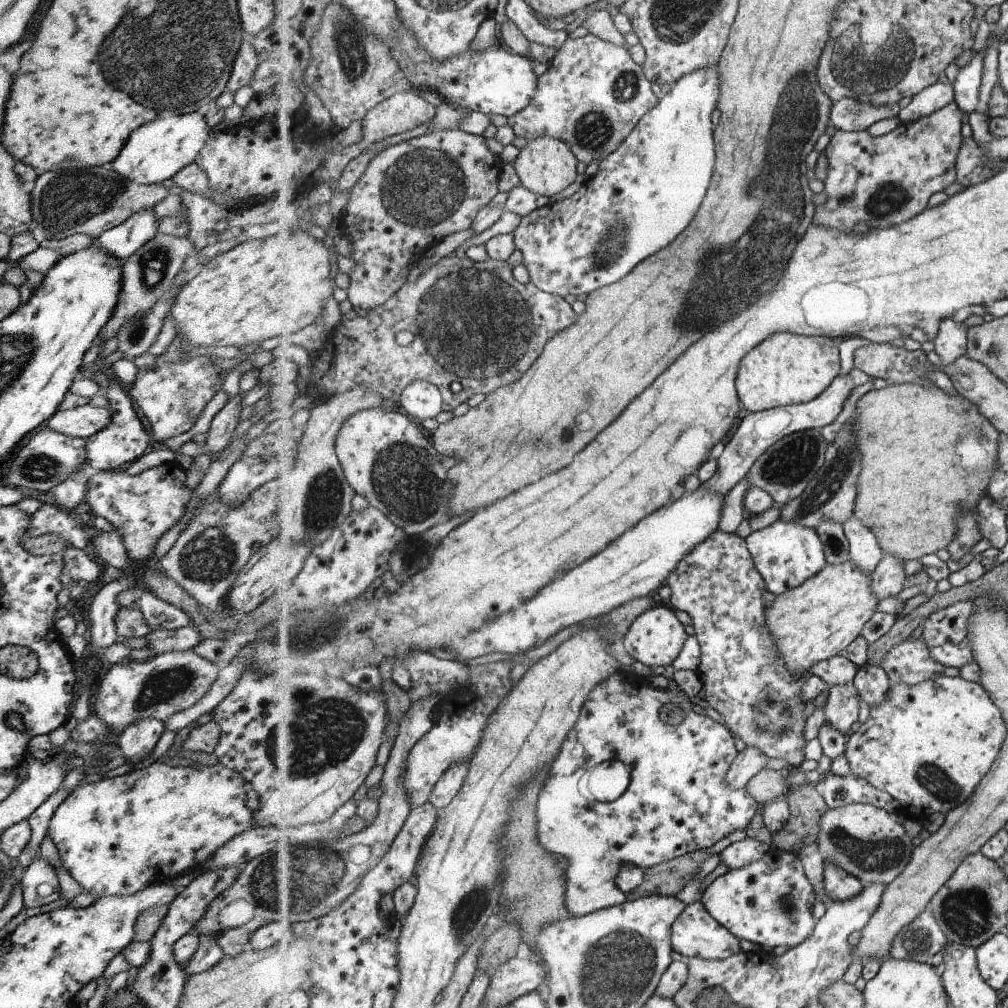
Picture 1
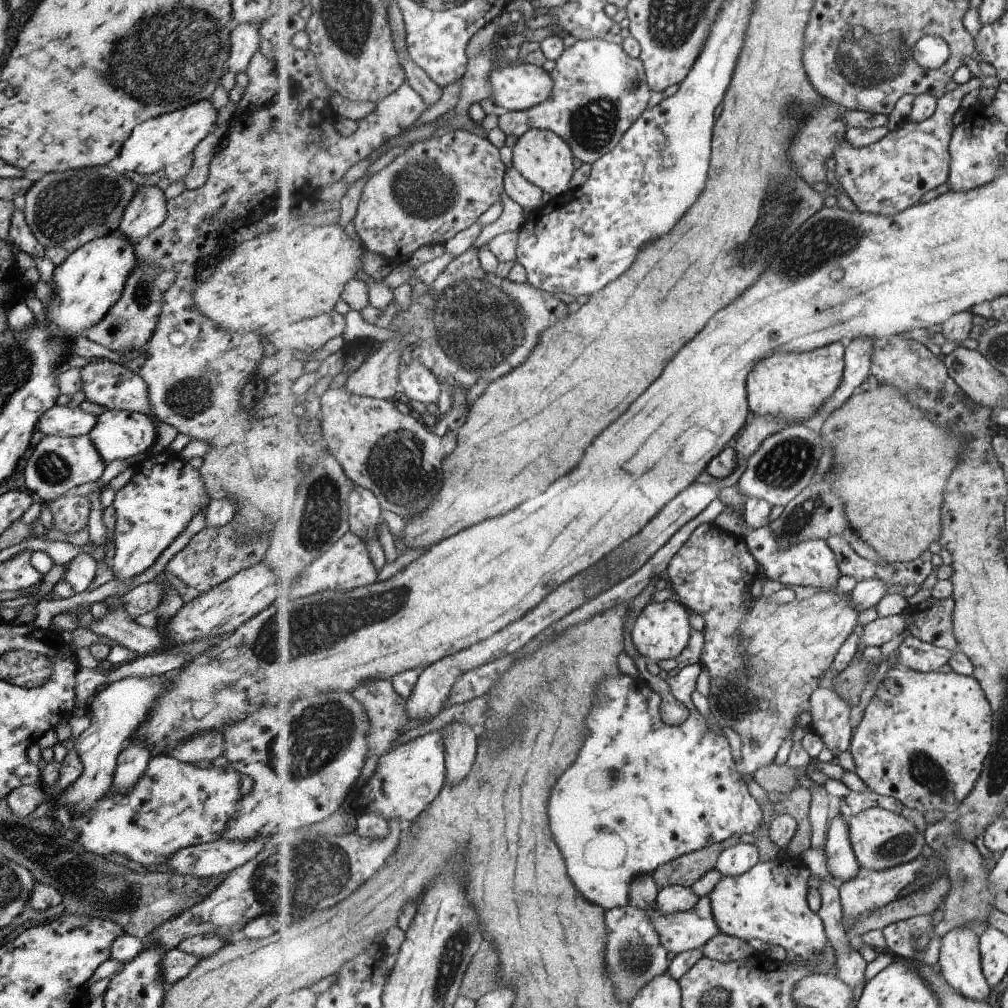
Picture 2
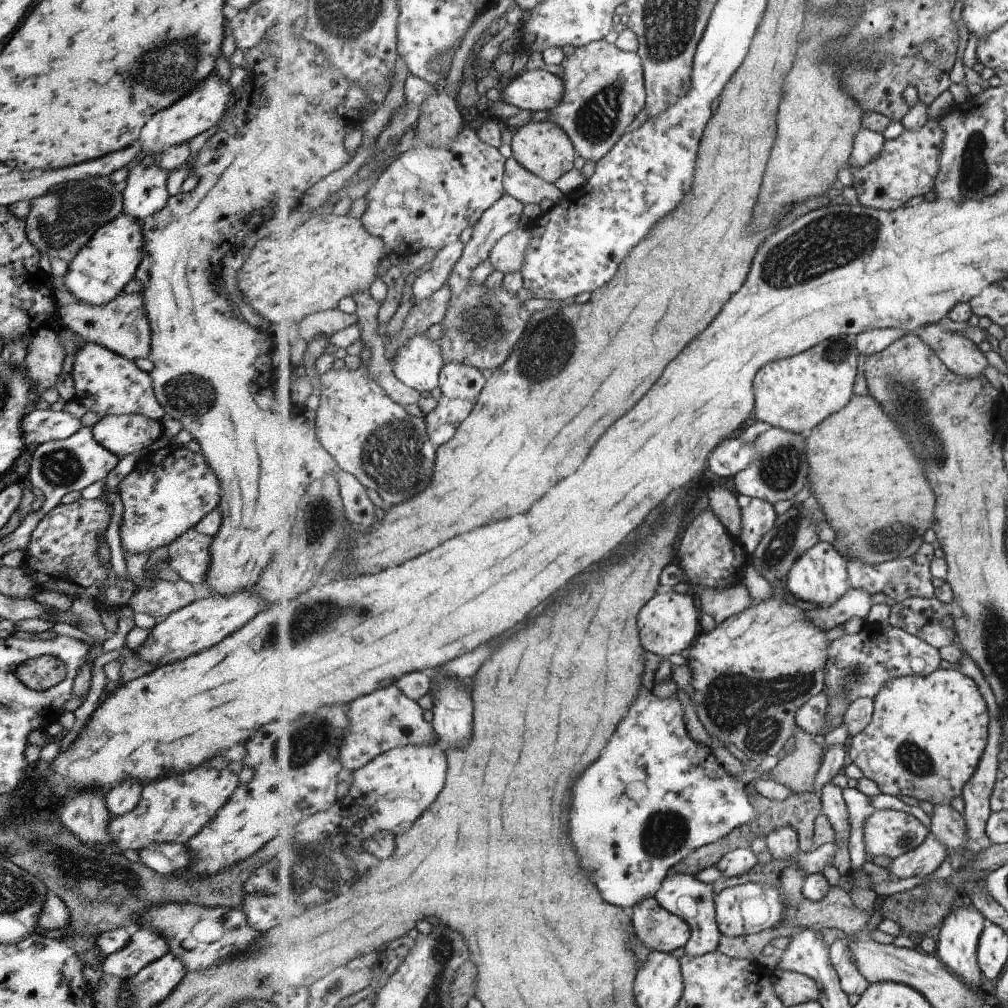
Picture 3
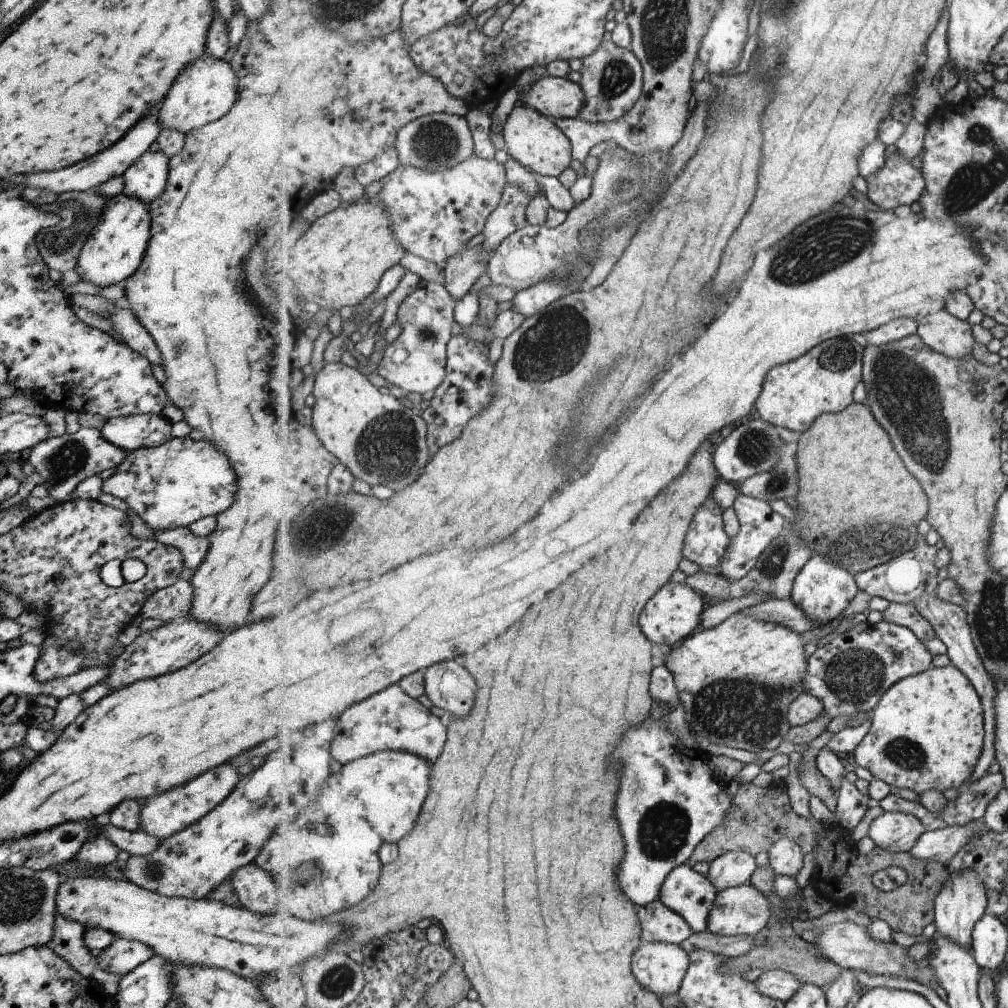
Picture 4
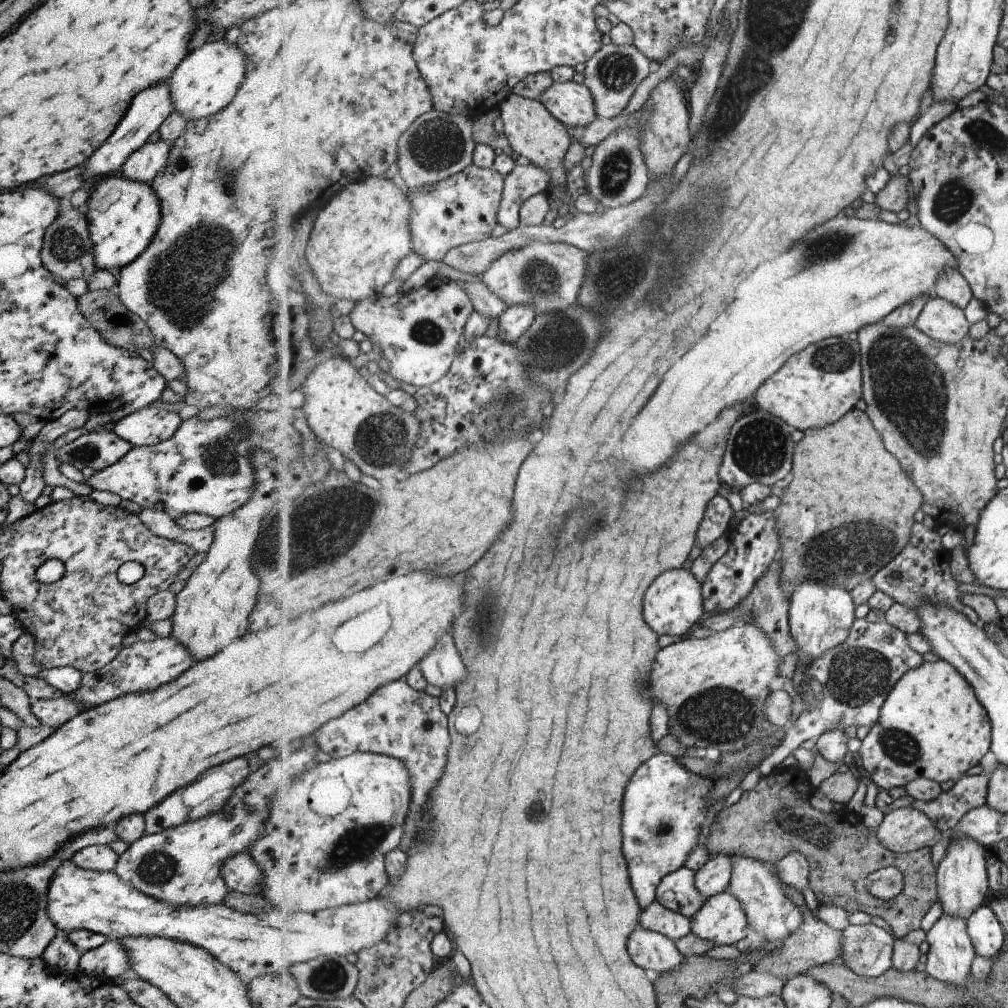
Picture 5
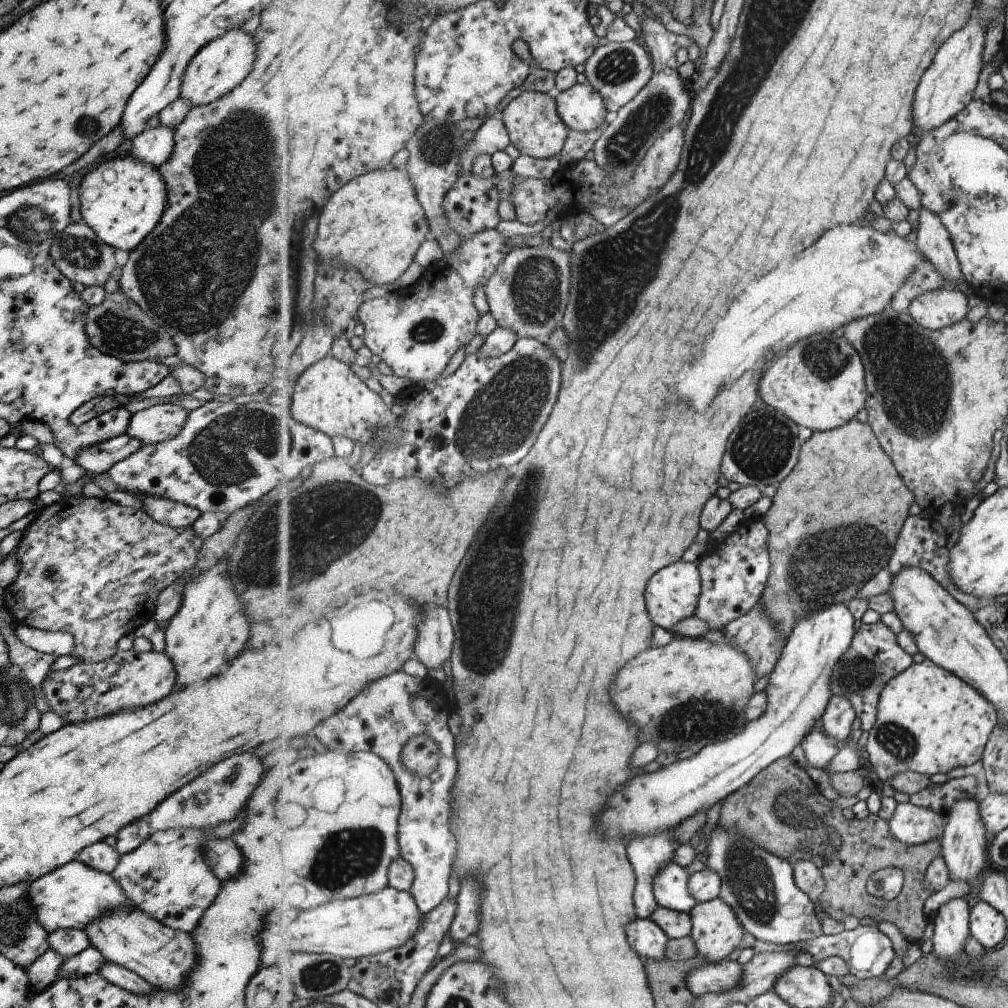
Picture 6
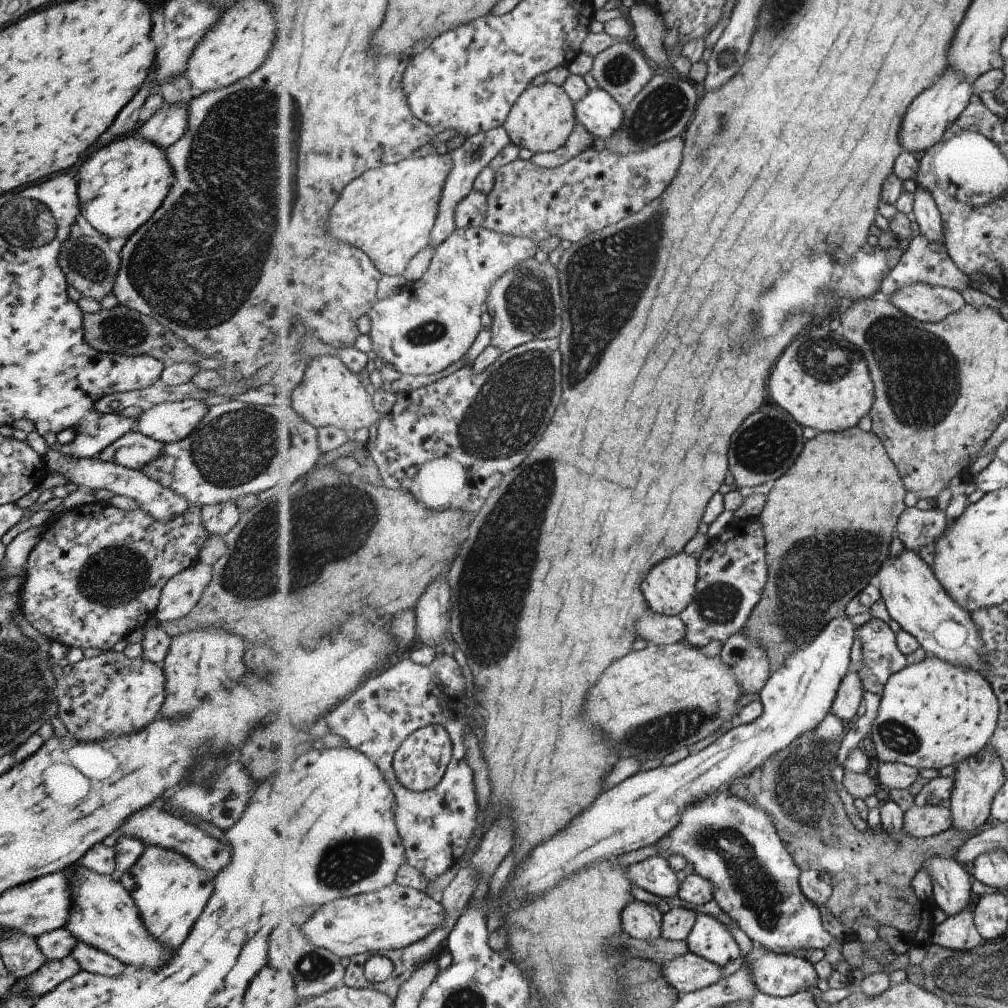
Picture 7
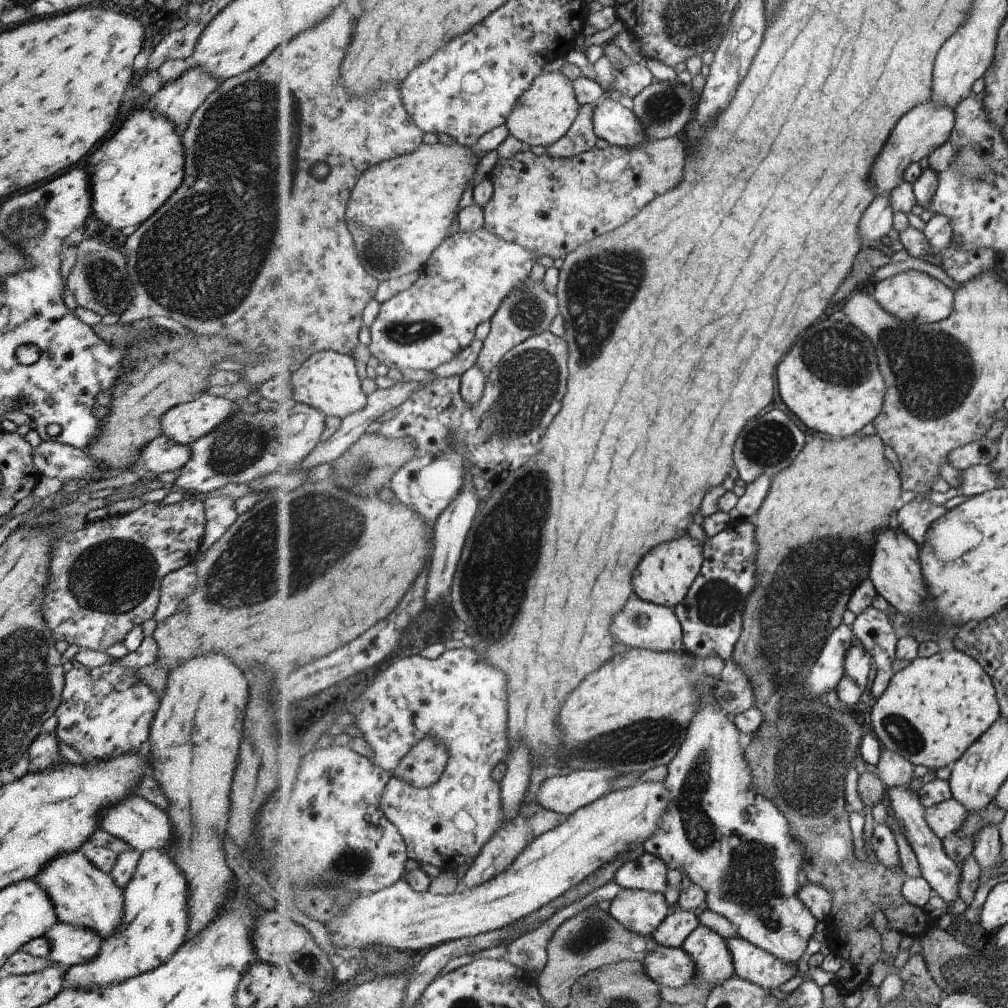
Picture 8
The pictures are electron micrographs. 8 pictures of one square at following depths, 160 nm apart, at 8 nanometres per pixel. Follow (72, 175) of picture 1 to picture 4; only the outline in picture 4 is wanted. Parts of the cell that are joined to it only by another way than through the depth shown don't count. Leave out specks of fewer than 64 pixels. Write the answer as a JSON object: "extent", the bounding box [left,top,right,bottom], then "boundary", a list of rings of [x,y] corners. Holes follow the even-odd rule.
{"extent":[35,189,107,273],"boundary":[[[96,189],[67,191],[53,196],[50,202],[37,206],[42,211],[59,217],[53,226],[42,228],[35,235],[35,246],[48,269],[53,268],[53,270],[63,273],[65,270],[76,267],[80,248],[99,220],[103,205],[106,205],[107,198],[101,198],[95,194]]]}

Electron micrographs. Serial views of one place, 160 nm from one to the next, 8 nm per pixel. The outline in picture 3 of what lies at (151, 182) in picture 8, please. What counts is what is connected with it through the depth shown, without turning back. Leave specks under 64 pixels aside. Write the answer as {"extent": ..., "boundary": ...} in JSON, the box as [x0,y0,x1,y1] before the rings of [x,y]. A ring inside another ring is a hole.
{"extent":[64,212,143,305],"boundary":[[[120,212],[113,220],[99,227],[87,244],[78,250],[68,262],[64,288],[79,302],[88,305],[102,305],[122,292],[122,288],[134,278],[134,272],[143,256],[143,235],[141,222]]]}

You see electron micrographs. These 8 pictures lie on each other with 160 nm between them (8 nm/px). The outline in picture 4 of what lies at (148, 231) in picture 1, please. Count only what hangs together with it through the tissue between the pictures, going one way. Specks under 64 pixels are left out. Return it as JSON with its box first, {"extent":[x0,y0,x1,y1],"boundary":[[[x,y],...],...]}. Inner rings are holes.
{"extent":[122,152,168,206],"boundary":[[[143,152],[122,174],[124,187],[122,192],[127,196],[142,200],[145,206],[159,196],[166,183],[168,158],[161,152]]]}

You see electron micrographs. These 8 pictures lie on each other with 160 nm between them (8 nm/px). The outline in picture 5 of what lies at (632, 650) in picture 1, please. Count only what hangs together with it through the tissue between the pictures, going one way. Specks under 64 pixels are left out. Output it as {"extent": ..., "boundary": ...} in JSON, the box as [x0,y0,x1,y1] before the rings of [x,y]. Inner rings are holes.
{"extent":[644,567,707,636],"boundary":[[[682,567],[668,570],[658,576],[646,592],[646,600],[644,601],[644,615],[649,626],[658,635],[683,636],[683,634],[687,634],[691,627],[697,625],[707,614],[702,584],[691,570],[685,570]]]}

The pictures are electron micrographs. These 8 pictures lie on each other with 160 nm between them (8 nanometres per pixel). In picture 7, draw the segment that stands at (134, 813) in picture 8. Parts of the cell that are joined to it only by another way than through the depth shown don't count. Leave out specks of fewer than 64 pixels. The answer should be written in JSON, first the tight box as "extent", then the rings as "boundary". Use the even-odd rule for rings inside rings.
{"extent":[118,804,231,876],"boundary":[[[149,804],[145,808],[141,808],[139,812],[131,814],[127,818],[127,822],[123,822],[118,829],[121,830],[123,836],[131,836],[131,838],[137,838],[140,842],[143,842],[143,847],[161,846],[179,852],[190,862],[193,862],[195,866],[207,872],[209,876],[218,874],[221,868],[225,868],[229,864],[231,858],[231,850],[227,844],[219,842],[197,826],[189,822],[185,823],[181,817],[171,816],[163,810],[157,810],[153,804]]]}

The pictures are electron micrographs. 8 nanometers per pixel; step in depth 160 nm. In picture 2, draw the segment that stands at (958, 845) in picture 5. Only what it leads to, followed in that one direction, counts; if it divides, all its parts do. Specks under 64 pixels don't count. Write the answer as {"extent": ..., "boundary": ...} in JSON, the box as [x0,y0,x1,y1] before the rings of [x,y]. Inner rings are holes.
{"extent":[939,926,991,1001],"boundary":[[[968,926],[950,930],[942,937],[939,962],[942,975],[954,989],[958,990],[958,993],[964,994],[967,998],[985,1001],[991,994],[991,985],[983,972],[980,935],[974,928]]]}

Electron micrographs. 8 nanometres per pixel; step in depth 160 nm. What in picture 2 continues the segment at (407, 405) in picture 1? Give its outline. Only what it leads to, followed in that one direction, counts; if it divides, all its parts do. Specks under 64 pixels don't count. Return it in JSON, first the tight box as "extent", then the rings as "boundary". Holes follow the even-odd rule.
{"extent":[400,359,444,405],"boundary":[[[419,359],[400,371],[400,386],[402,395],[425,405],[442,403],[444,387],[439,376]]]}

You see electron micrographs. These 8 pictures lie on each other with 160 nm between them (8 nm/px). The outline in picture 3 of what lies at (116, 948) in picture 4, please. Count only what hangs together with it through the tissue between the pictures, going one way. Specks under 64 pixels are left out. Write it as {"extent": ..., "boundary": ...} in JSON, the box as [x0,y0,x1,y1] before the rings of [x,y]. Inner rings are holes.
{"extent":[101,928,167,980],"boundary":[[[135,928],[130,930],[129,940],[123,948],[105,956],[101,969],[104,974],[125,980],[167,950],[164,938],[157,931]]]}

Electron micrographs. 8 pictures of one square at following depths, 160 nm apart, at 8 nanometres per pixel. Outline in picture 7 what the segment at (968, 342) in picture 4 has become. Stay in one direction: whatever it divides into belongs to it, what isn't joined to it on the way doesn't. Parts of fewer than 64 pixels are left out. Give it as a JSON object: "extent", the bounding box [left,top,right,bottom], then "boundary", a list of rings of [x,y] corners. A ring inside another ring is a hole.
{"extent":[890,284,967,323],"boundary":[[[927,284],[905,286],[891,296],[890,302],[907,316],[927,323],[942,322],[967,304],[957,290]]]}

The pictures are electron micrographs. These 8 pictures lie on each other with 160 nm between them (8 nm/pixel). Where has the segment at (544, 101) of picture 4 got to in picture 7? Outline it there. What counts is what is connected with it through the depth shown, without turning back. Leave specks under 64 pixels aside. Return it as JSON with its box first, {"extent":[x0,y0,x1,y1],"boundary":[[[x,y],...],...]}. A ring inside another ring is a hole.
{"extent":[574,89,624,141],"boundary":[[[591,89],[574,103],[578,124],[583,124],[594,138],[605,138],[607,141],[623,126],[624,108],[605,90]]]}

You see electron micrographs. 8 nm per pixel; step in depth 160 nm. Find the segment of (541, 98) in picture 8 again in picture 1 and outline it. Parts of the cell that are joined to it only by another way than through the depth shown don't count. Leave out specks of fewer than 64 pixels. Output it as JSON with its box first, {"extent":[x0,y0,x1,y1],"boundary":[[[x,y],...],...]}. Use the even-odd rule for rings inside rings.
{"extent":[511,134,579,198],"boundary":[[[545,134],[543,137],[528,141],[519,150],[519,154],[511,164],[515,168],[523,186],[526,186],[535,194],[553,198],[553,196],[563,192],[567,186],[571,186],[577,180],[577,176],[579,176],[579,172],[577,172],[579,164],[577,164],[577,161],[578,158],[574,150],[571,150],[571,147],[566,142]]]}

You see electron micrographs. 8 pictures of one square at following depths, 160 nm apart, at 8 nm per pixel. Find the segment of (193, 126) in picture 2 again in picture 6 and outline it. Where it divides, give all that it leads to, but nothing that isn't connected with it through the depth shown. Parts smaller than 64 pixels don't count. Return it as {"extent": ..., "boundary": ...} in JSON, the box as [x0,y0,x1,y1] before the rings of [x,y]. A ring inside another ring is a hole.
{"extent":[179,28,256,106],"boundary":[[[240,28],[222,33],[204,44],[191,57],[182,76],[179,97],[186,98],[192,106],[206,105],[221,98],[247,76],[255,57],[256,42],[253,34]]]}

